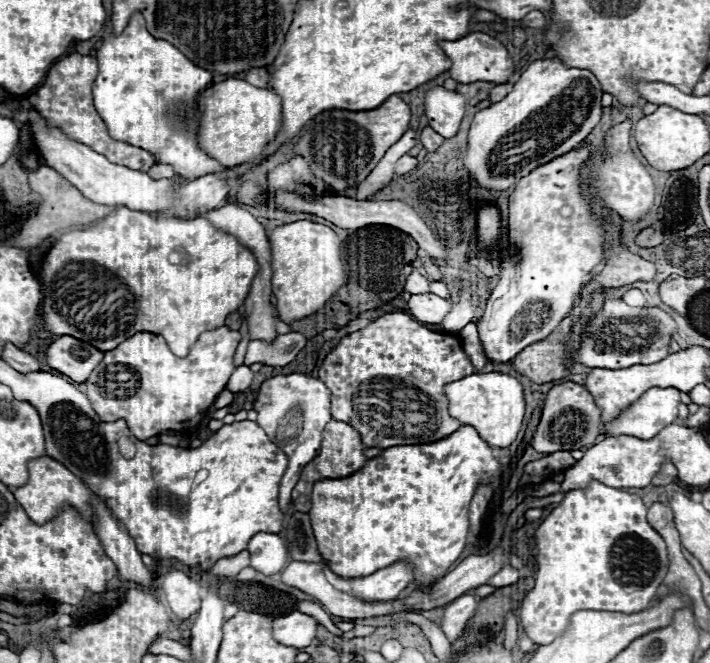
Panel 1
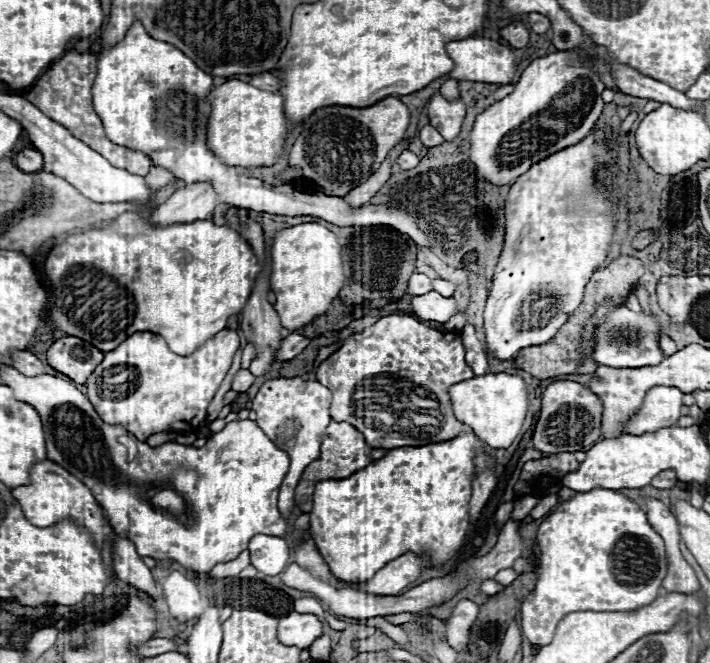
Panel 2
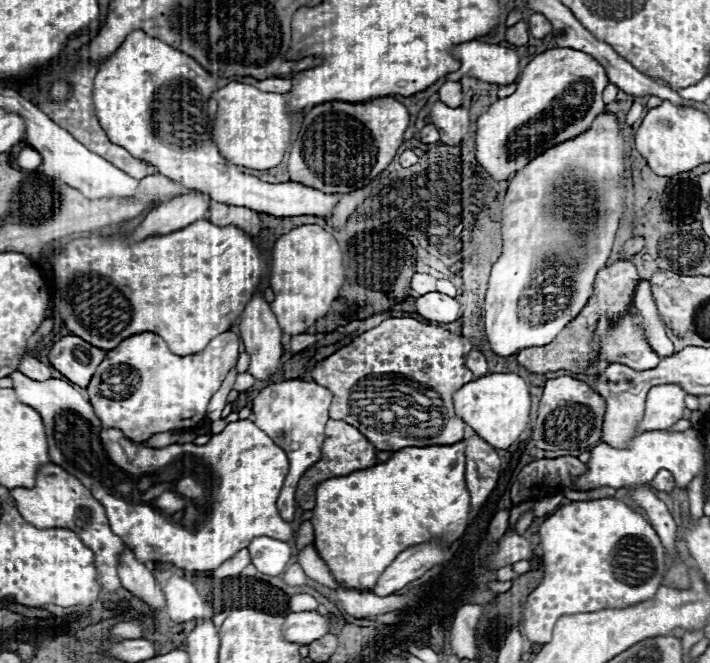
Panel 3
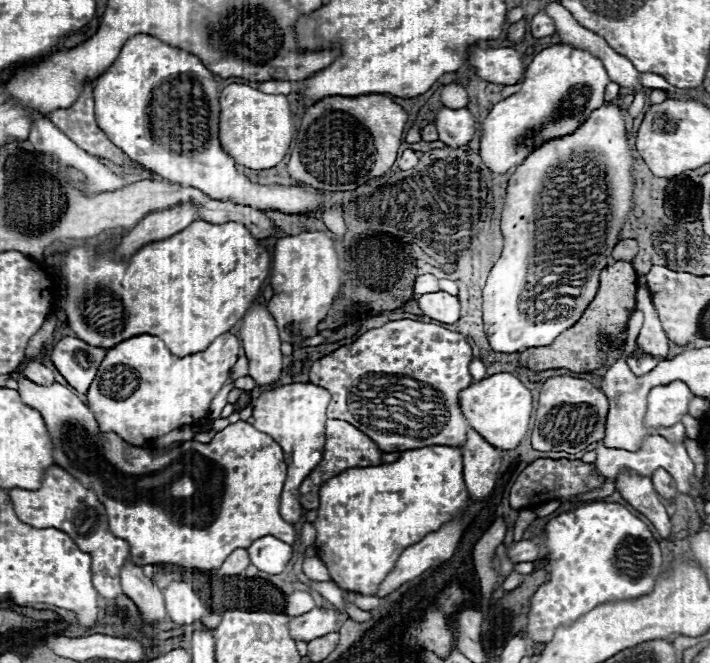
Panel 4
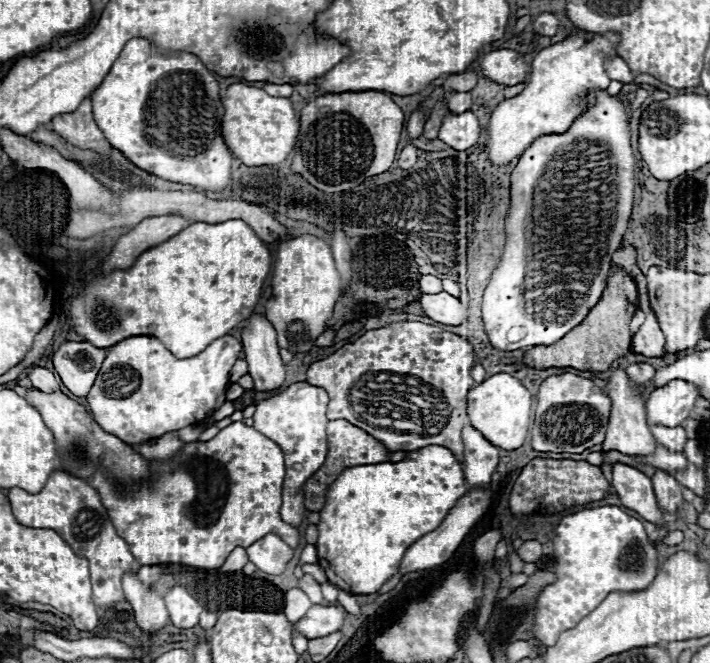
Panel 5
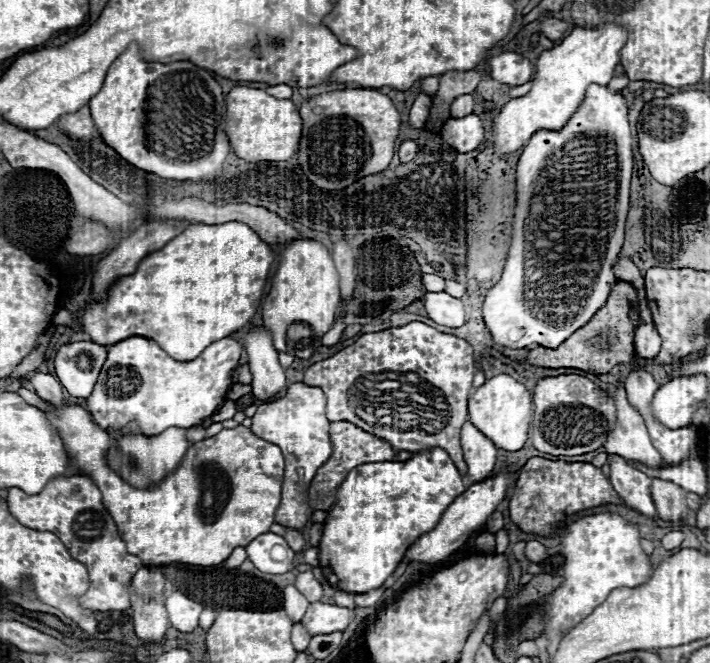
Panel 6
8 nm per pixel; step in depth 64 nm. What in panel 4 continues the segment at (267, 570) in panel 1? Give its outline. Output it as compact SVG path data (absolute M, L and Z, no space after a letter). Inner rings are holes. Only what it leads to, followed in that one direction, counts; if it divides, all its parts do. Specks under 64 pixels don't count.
M264 536L248 548L248 554L260 572L280 574L292 558L292 546L274 536Z

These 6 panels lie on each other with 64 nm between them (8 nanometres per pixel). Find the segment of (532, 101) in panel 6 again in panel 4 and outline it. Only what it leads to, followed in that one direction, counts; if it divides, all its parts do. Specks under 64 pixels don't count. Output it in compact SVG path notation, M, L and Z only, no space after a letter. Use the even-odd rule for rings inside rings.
M554 44L550 48L544 48L528 64L528 68L524 72L524 80L522 80L522 90L518 90L510 98L504 98L498 104L494 104L490 114L484 118L484 122L482 122L484 136L480 140L482 160L486 160L486 166L494 172L508 172L508 170L516 168L538 144L574 132L578 128L578 124L582 124L582 120L586 120L586 116L590 116L590 112L594 108L602 106L604 88L608 84L610 84L610 78L608 78L604 66L588 50L574 48L572 44Z

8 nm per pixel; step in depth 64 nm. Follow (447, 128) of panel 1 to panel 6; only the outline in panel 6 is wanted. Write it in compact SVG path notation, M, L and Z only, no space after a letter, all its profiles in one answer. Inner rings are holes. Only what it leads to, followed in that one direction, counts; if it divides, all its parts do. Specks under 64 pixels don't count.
M468 114L464 118L450 118L442 126L444 140L458 152L472 152L484 142L484 126L478 116Z

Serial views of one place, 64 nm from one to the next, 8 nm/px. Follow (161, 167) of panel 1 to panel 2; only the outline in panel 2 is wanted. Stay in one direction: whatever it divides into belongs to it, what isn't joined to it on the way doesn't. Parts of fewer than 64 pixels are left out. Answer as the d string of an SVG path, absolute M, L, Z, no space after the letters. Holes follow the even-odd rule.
M156 166L150 168L150 172L148 172L148 176L146 176L144 180L146 180L146 186L148 186L152 192L156 192L156 190L160 190L160 188L176 182L170 172L166 172L164 168L156 168Z

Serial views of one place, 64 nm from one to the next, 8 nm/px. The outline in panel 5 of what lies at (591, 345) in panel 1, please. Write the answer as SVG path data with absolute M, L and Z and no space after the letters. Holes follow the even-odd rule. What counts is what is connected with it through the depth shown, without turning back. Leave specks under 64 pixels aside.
M632 364L630 366L630 380L632 386L646 386L654 378L654 368L650 364Z

